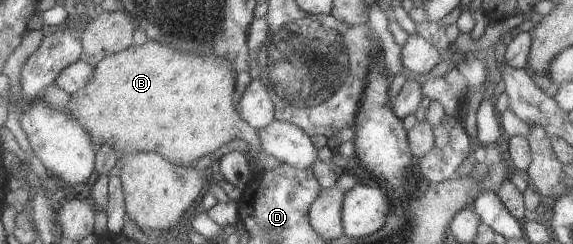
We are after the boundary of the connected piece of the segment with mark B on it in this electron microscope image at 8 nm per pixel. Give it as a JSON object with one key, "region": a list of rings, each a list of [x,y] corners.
{"region":[[[147,39],[145,44],[107,56],[96,65],[94,79],[82,91],[71,95],[70,105],[68,103],[63,109],[82,121],[97,147],[108,143],[119,155],[140,151],[160,153],[172,163],[189,166],[234,139],[245,140],[252,145],[261,143],[259,131],[242,116],[239,103],[236,103],[236,81],[234,63],[224,55],[182,53],[156,39]]]}

